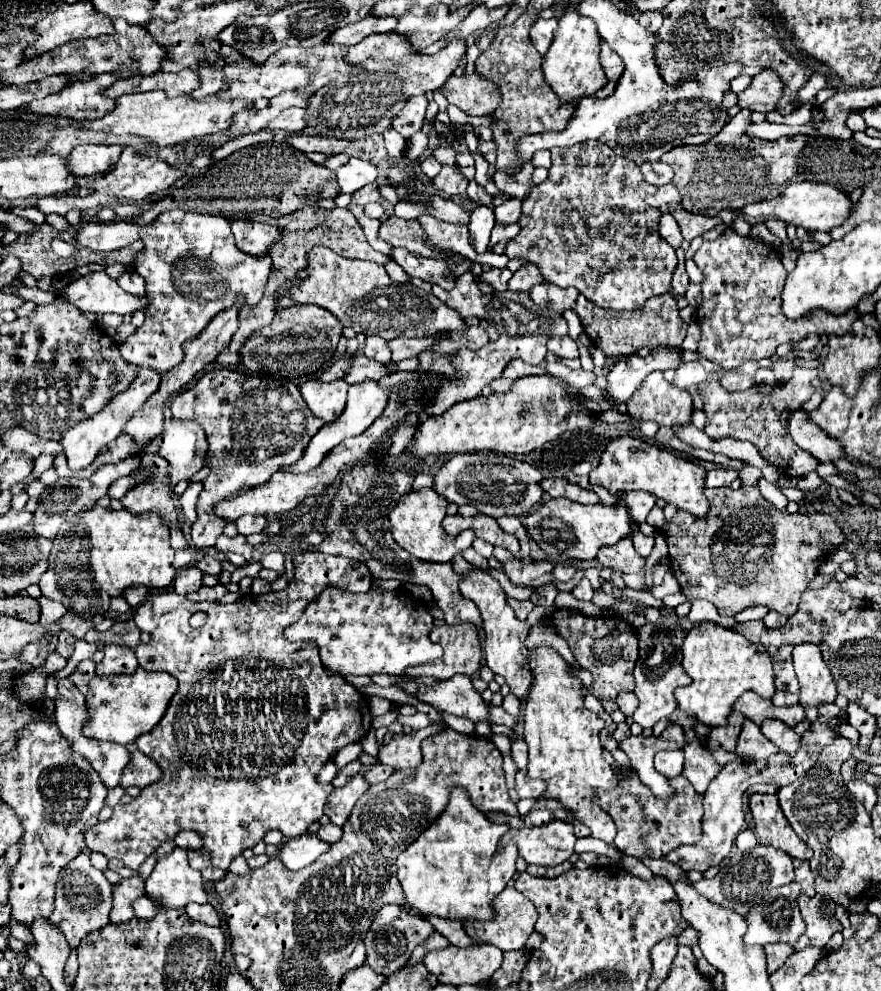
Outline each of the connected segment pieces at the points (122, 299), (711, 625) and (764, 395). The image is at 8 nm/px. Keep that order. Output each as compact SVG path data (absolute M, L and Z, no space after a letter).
M89 272L65 286L61 298L81 312L133 314L147 306L147 298L135 298L103 272Z
M715 622L693 624L693 628L687 632L683 640L681 652L683 652L681 666L691 676L693 682L691 686L675 690L679 710L683 710L685 714L693 716L697 722L709 728L727 724L727 716L731 714L735 700L743 692L753 690L763 698L771 698L775 694L771 658L765 646L745 640L731 628L723 628Z
M795 368L793 378L785 384L773 384L773 386L755 384L745 392L727 392L725 388L721 388L719 380L703 382L699 386L705 396L703 410L707 414L707 422L705 422L703 430L711 440L721 440L727 436L735 438L735 440L747 440L759 450L759 454L767 462L787 470L787 476L799 478L799 476L815 470L819 460L809 456L809 452L797 448L797 444L793 444L791 436L781 426L781 410L785 410L785 408L795 410L801 404L805 404L813 394L813 386L811 386L813 378L817 378L817 370Z

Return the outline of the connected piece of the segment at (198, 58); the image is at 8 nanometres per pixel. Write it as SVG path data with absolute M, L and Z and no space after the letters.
M221 2L211 8L201 8L201 12L191 12L189 16L177 16L175 24L165 24L163 20L151 20L149 24L145 24L145 30L166 52L167 58L161 62L163 72L177 72L185 68L195 70L203 62L203 48L199 44L199 38L205 38L207 34L217 36L225 26L229 26L239 16L253 16L255 12L257 6L253 2Z

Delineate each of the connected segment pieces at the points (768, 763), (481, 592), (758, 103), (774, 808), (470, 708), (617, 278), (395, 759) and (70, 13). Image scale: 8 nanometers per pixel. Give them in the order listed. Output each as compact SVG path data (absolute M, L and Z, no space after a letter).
M821 704L819 710L819 718L815 724L811 724L811 728L801 736L801 750L791 758L785 754L777 754L769 760L761 760L761 762L733 762L721 768L719 776L713 780L713 784L709 784L709 792L703 796L703 838L699 840L699 844L693 846L679 846L673 852L669 852L665 856L665 860L681 866L685 872L689 870L699 870L705 872L711 866L721 864L721 860L731 852L733 840L737 838L737 834L745 828L745 816L741 810L741 796L747 788L751 788L753 784L769 784L775 782L777 786L787 786L793 780L797 780L799 776L803 776L809 768L813 767L813 762L818 759L823 746L831 744L831 740L837 736L833 732L833 726L843 720L843 712L835 706L835 704Z
M477 570L473 574L467 574L461 582L461 594L473 600L481 612L483 618L483 630L485 630L485 660L487 666L493 670L493 674L499 674L505 678L505 682L511 688L511 694L517 698L525 698L529 694L529 688L533 684L533 672L527 668L529 664L529 650L525 648L525 640L531 632L531 626L527 622L521 622L515 618L513 608L505 602L505 592L501 590L499 582L487 576L483 570Z
M763 70L753 76L751 84L737 94L737 106L753 112L771 112L781 96L781 80L775 72Z
M753 794L749 798L755 834L761 844L779 848L787 852L791 858L811 860L813 850L809 850L803 840L785 824L785 816L781 816L781 808L777 804L775 794Z
M457 674L445 682L435 684L433 688L417 686L415 682L407 682L407 680L401 680L399 686L441 712L469 718L475 724L489 722L491 704L485 702L483 696L473 688L471 676L467 674Z
M587 140L587 142L581 142L581 144L575 144L575 146L569 146L569 148L553 148L551 150L551 160L553 160L553 166L549 168L549 178L539 184L539 186L533 186L531 192L527 194L527 198L523 200L523 216L519 220L519 226L521 226L521 232L509 240L509 244L505 246L505 254L509 258L525 258L533 264L539 266L545 282L549 284L555 284L559 288L577 288L587 300L595 302L597 306L601 308L611 308L611 310L637 310L643 306L645 298L649 296L655 296L655 294L665 294L669 292L669 282L671 282L671 274L673 270L677 268L677 256L675 256L675 248L671 244L667 244L661 236L659 236L659 218L661 218L661 212L657 208L651 208L643 202L643 176L637 168L635 162L627 160L627 158L621 158L617 156L607 144L601 144L599 140Z
M429 726L423 730L413 730L413 732L401 732L395 734L393 740L387 746L379 748L379 762L385 766L391 766L393 770L403 770L403 768L417 768L423 758L421 758L421 742L431 736L433 732L439 732L437 726Z
M89 2L59 4L53 14L35 26L35 32L39 34L39 40L35 40L25 50L23 60L31 60L67 42L113 34L113 22L101 20L101 16L93 16Z

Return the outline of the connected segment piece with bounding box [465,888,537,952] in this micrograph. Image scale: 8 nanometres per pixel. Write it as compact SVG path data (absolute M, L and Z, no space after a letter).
M505 888L499 896L497 902L493 902L493 908L497 908L497 916L491 924L465 924L465 932L473 940L473 944L493 944L501 948L503 952L507 950L521 950L527 942L527 938L533 932L533 926L537 922L537 910L531 900L527 900L521 892L515 888Z

